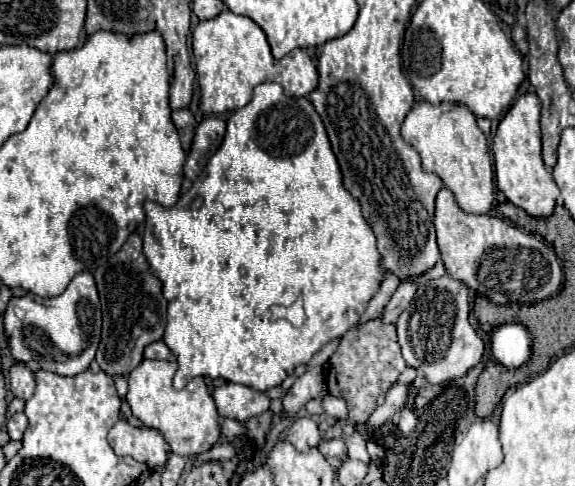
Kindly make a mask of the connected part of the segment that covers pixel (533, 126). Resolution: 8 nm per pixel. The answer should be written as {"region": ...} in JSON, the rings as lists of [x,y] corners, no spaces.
{"region":[[[523,94],[515,100],[509,112],[501,118],[493,136],[495,182],[509,202],[523,208],[531,216],[549,216],[557,204],[559,188],[541,160],[541,130],[539,130],[541,100],[537,94]]]}

